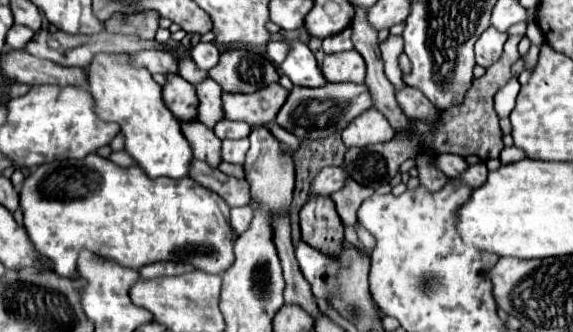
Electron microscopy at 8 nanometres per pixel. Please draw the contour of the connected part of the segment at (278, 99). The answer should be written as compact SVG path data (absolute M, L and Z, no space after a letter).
M270 84L254 94L224 94L224 114L228 120L242 120L250 126L262 126L274 122L274 116L282 108L288 90L280 84Z

